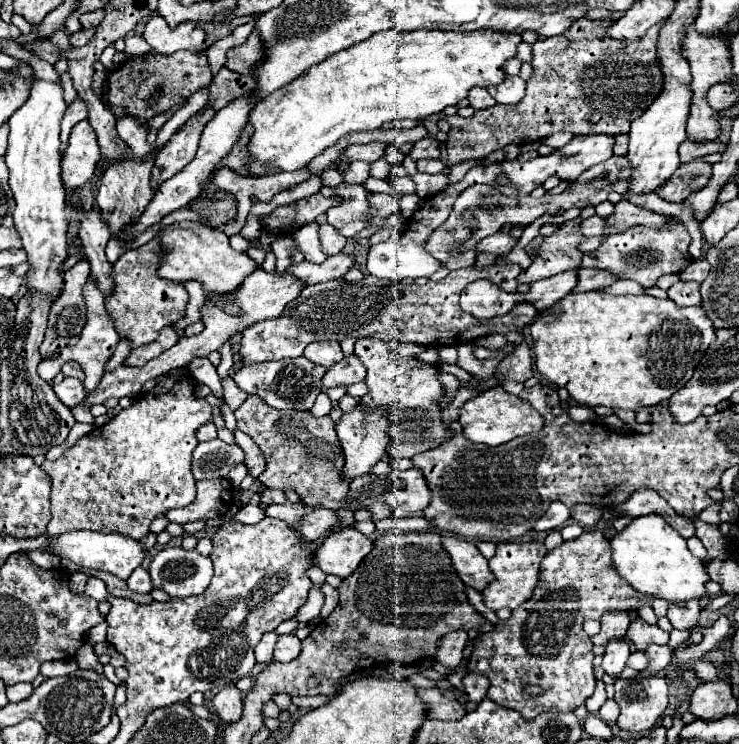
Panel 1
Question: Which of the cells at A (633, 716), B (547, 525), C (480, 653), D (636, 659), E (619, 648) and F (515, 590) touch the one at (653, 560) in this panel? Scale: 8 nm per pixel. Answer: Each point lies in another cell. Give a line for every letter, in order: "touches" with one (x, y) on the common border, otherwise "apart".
A: apart
B: apart
C: touches (624, 578)
D: apart
E: apart
F: apart

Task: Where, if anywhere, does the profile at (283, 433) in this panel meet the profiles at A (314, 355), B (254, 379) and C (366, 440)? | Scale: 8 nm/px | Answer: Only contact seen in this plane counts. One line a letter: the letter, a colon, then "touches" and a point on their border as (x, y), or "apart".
A: apart
B: touches (276, 408)
C: touches (342, 453)

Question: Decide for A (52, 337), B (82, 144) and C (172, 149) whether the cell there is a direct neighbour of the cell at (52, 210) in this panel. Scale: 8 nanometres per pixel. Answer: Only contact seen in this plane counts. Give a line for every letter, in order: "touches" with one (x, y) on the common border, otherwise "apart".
A: touches (62, 290)
B: touches (60, 173)
C: apart

